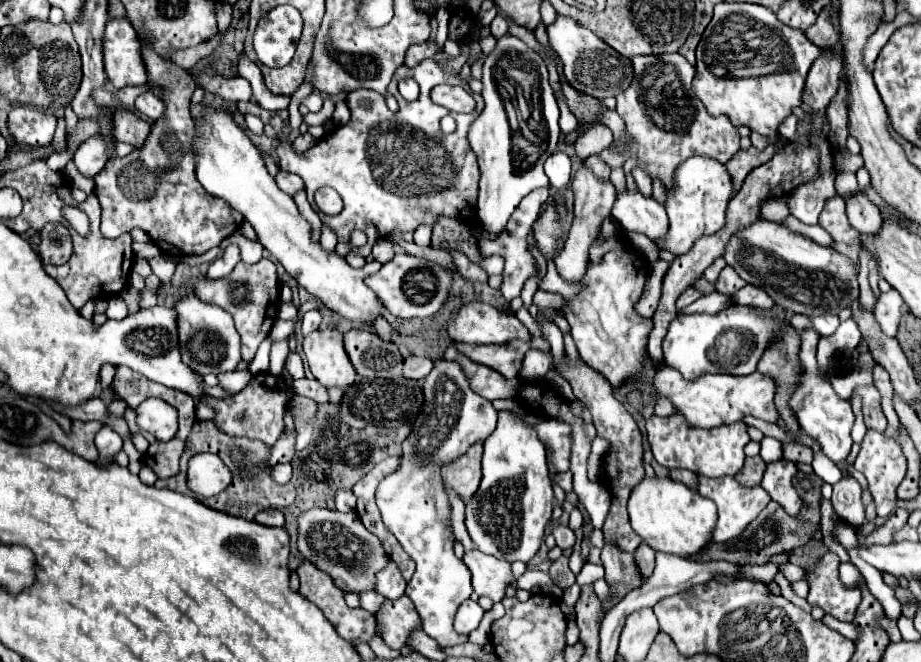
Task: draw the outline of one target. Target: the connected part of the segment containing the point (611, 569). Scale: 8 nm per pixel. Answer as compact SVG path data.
M604 546L602 566L606 570L606 582L610 586L610 596L602 602L600 622L602 622L604 614L618 600L622 600L622 596L626 596L634 588L640 588L642 582L644 582L644 578L638 572L638 566L634 564L634 554L620 552L616 546Z

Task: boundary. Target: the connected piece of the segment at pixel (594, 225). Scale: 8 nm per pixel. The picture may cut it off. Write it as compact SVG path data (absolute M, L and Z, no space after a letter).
M580 168L576 172L572 190L574 190L574 222L572 222L572 228L570 228L570 234L568 234L568 240L562 252L554 258L554 264L556 264L560 278L564 278L566 282L580 282L588 268L588 248L596 240L604 218L610 216L610 208L614 206L614 200L616 200L616 190L612 182L596 180L594 174L586 168Z

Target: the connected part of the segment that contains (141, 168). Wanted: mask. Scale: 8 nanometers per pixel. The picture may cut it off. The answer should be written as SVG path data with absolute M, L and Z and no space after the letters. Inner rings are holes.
M144 42L142 58L146 62L148 82L164 90L166 114L154 122L144 148L136 148L126 158L114 156L94 176L94 194L102 206L102 234L106 238L118 238L132 228L142 228L162 252L176 258L198 256L236 232L244 218L230 204L208 194L196 178L194 148L190 148L190 136L194 136L190 96L196 84L190 72L166 62Z

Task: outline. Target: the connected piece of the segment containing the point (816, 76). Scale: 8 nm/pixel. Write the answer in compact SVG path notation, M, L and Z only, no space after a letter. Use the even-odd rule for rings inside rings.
M836 52L820 56L808 72L806 86L802 92L802 108L808 112L824 114L828 104L838 92L842 74L842 58Z

